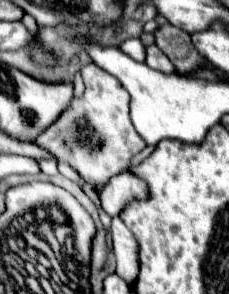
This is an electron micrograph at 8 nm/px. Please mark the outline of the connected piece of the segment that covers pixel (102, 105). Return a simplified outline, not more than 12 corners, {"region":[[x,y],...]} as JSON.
{"region":[[82,66],[84,94],[36,140],[100,190],[146,148],[126,88]]}

